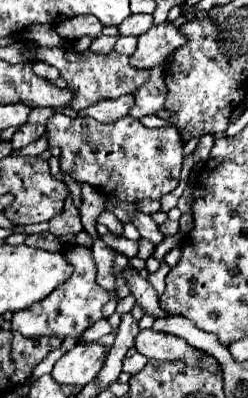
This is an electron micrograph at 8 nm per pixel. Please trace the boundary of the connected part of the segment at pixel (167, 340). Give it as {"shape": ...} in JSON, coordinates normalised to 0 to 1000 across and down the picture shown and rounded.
{"shape":[[[581,827],[556,837],[540,872],[556,887],[573,887],[597,902],[742,902],[758,917],[806,917],[847,927],[855,937],[879,927],[879,912],[863,897],[839,897],[806,887],[798,877],[766,872],[742,852],[694,847],[685,837],[637,837],[621,827]]]}

